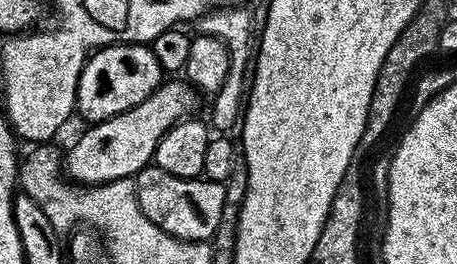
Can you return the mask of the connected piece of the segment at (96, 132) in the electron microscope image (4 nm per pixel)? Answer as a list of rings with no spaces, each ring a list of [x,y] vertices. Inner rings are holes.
[[[170,78],[158,85],[158,88],[149,96],[144,98],[134,108],[126,112],[121,112],[119,116],[113,116],[107,120],[101,120],[98,124],[91,124],[85,130],[86,133],[75,142],[64,156],[64,172],[71,181],[77,182],[82,186],[91,184],[107,184],[113,180],[125,180],[137,177],[138,173],[149,165],[154,159],[154,151],[160,142],[162,135],[173,128],[179,120],[191,115],[190,107],[194,104],[196,92],[189,83],[183,82],[178,78]]]

